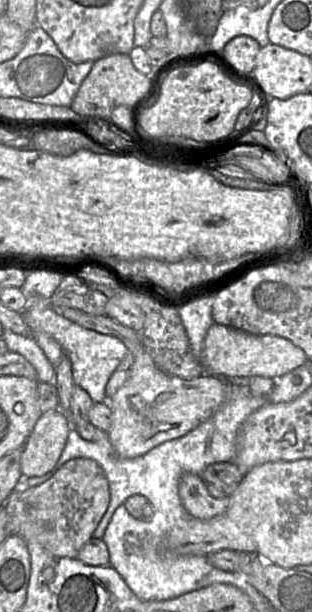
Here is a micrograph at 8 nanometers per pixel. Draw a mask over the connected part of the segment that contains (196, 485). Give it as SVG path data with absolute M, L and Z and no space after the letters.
M185 472L179 478L178 495L188 516L208 520L226 511L229 497L214 498L208 491L201 476Z

